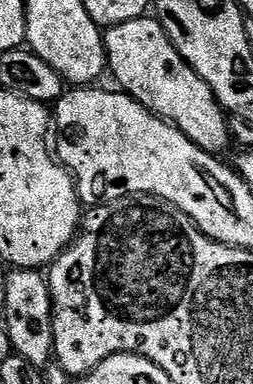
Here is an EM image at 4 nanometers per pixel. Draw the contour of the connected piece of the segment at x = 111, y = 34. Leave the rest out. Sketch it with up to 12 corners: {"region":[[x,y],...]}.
{"region":[[157,18],[105,28],[109,74],[210,155],[230,119]]}

